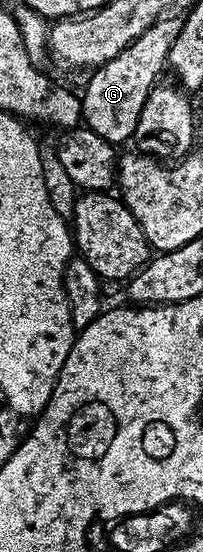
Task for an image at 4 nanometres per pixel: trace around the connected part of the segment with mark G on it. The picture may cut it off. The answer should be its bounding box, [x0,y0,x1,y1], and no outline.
[82,16,182,144]

